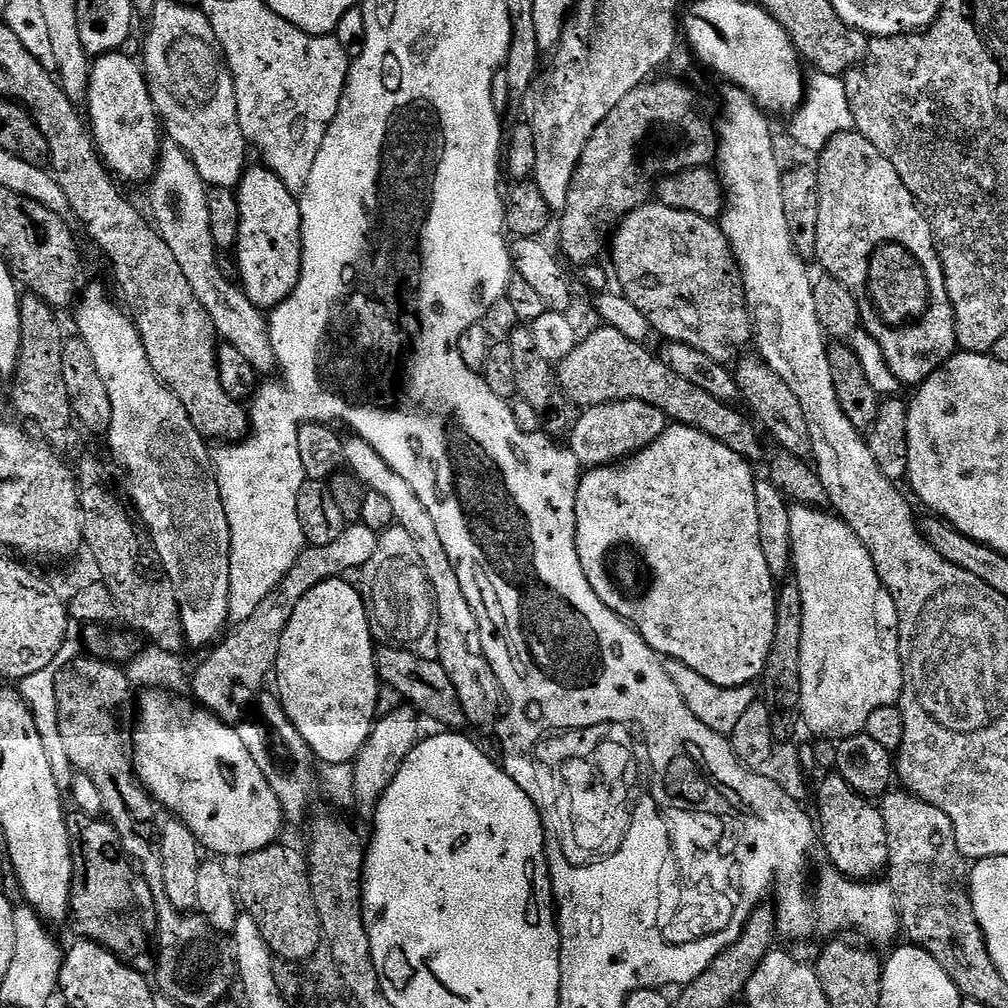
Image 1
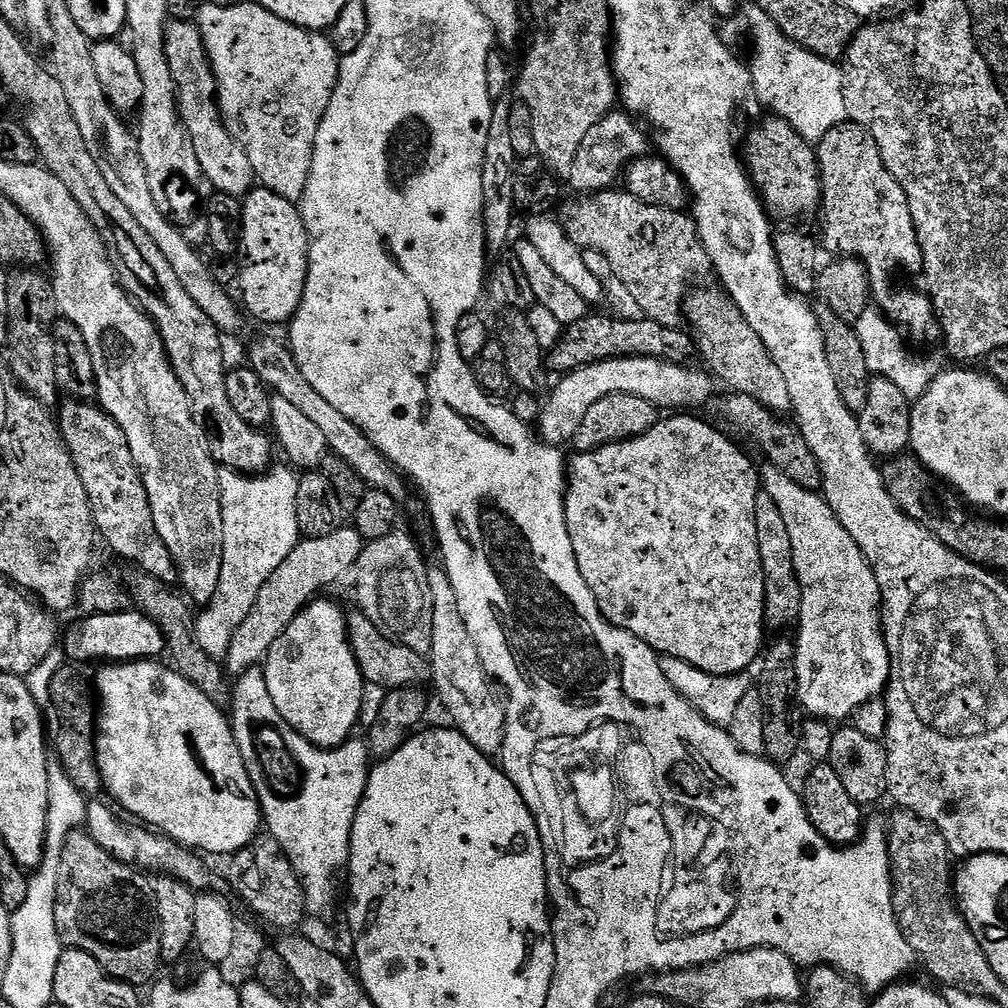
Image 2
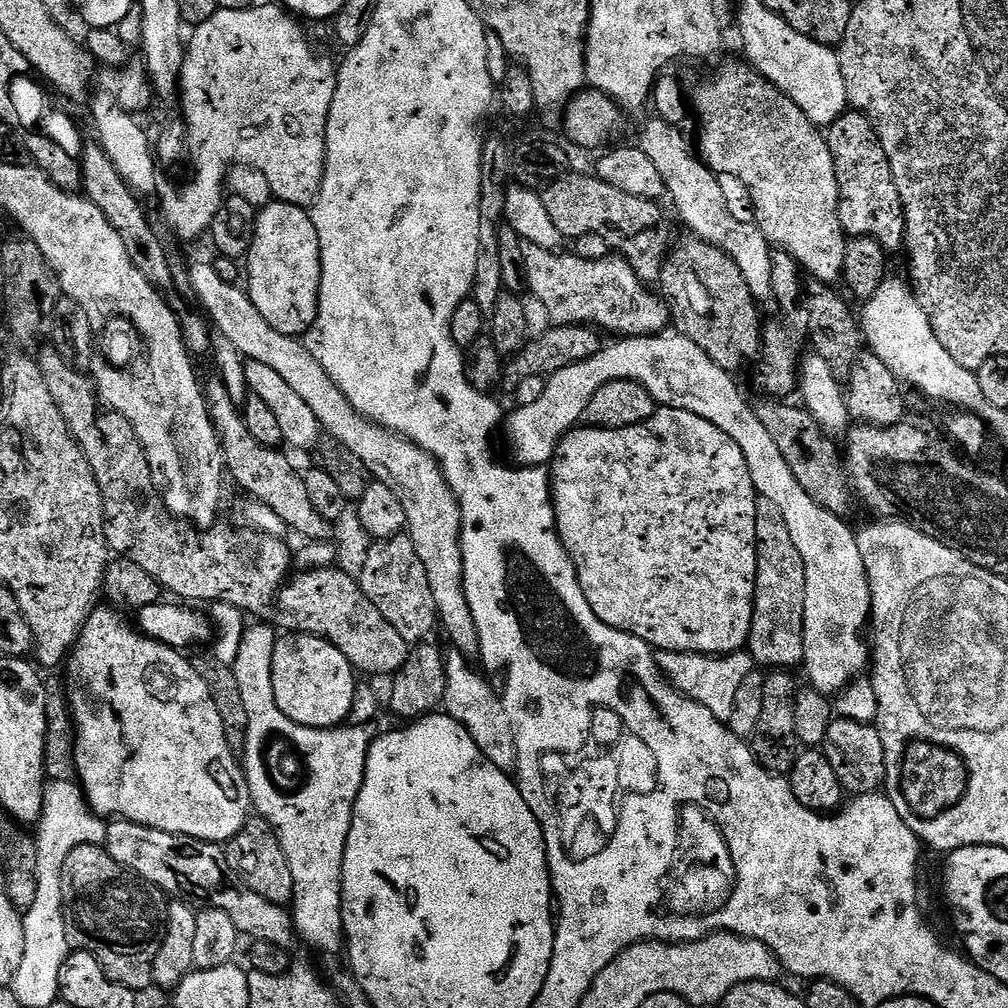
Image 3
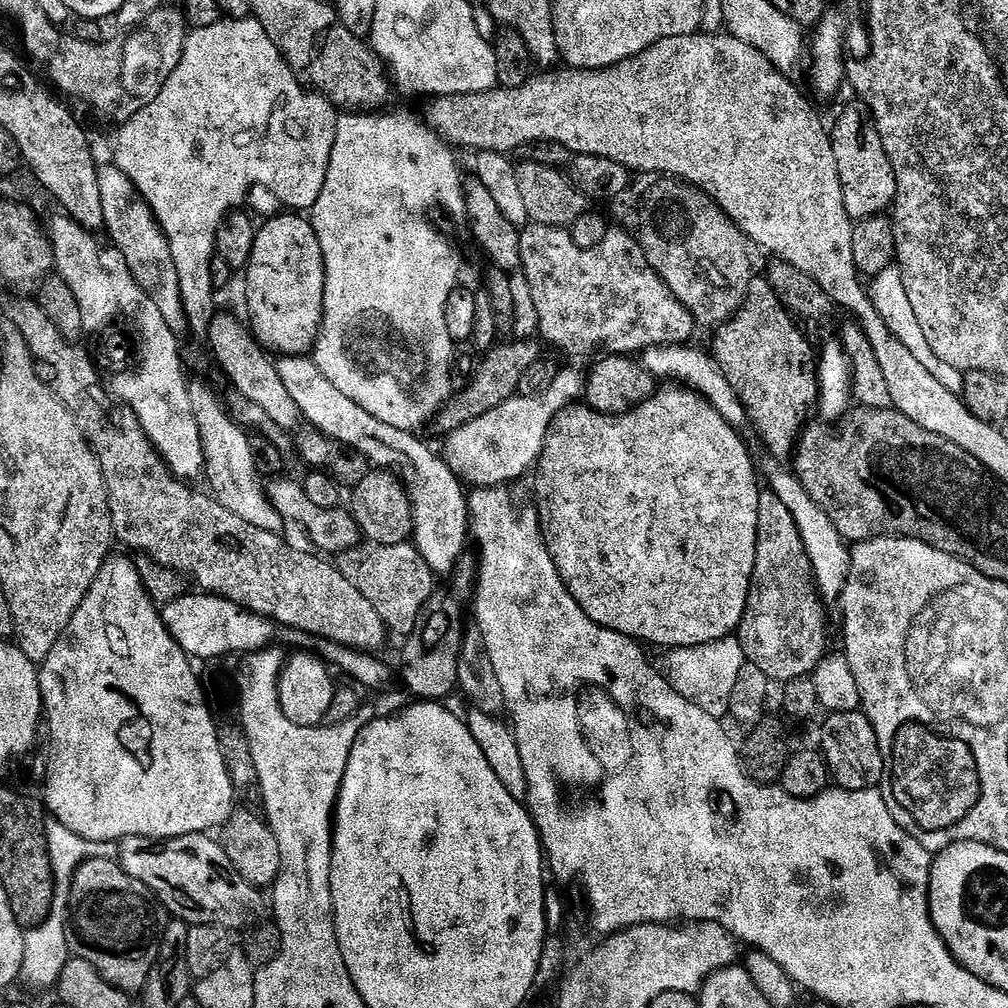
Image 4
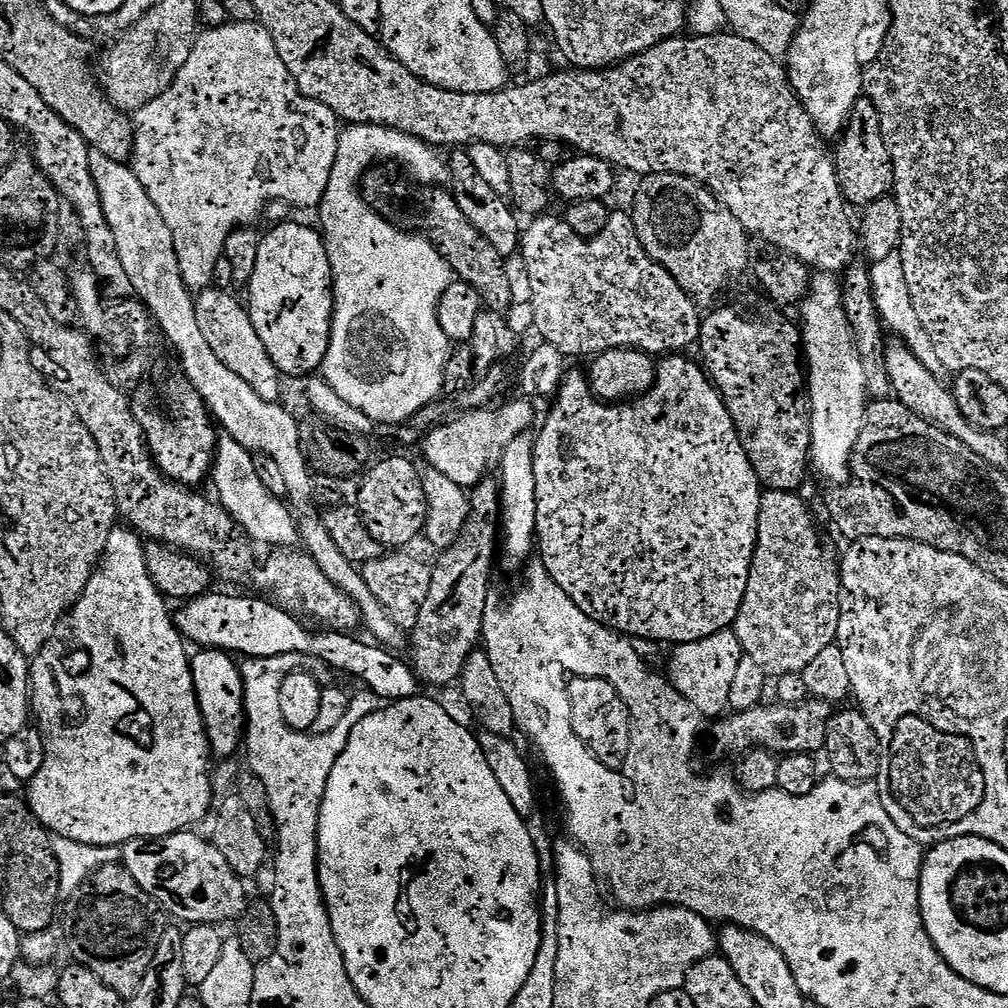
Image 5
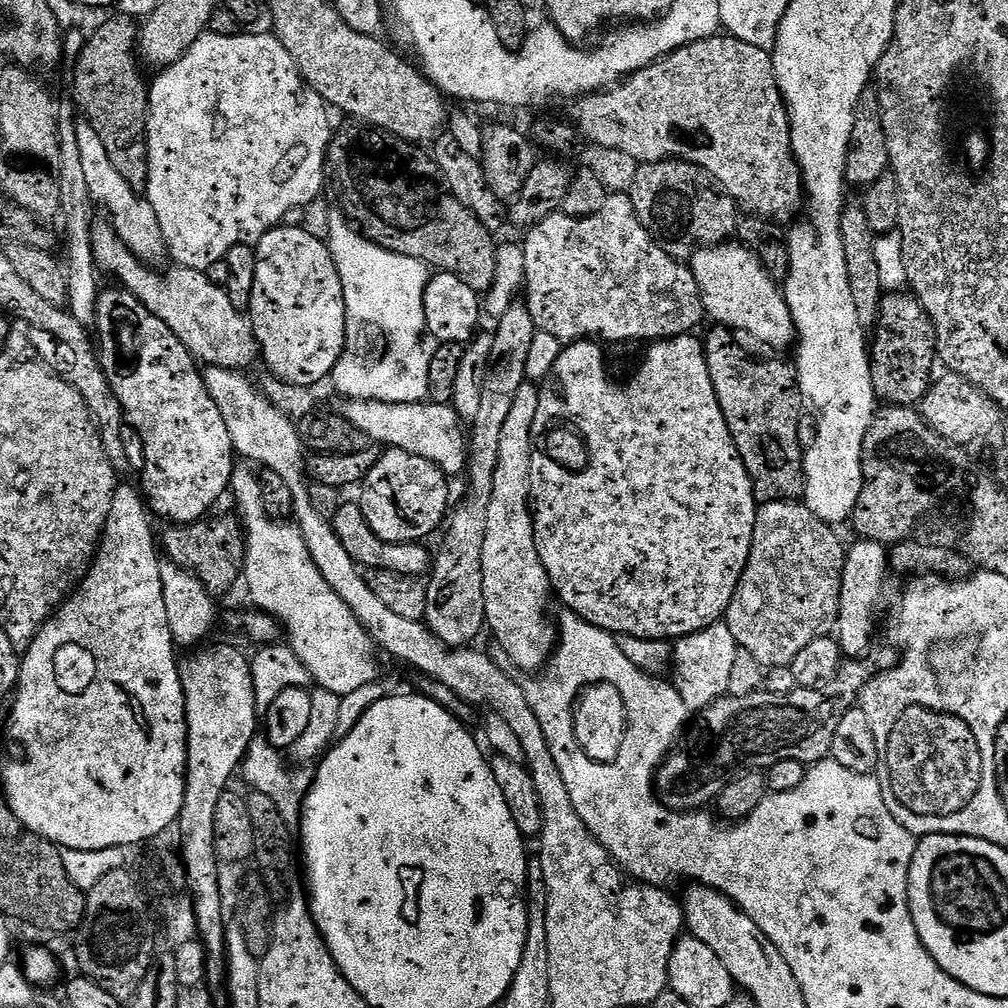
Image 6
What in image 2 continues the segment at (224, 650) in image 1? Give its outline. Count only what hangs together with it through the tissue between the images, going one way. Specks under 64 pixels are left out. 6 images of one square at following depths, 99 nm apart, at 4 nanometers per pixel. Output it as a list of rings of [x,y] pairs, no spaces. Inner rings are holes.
[[[341,526],[328,535],[301,539],[263,584],[250,614],[232,636],[231,646],[226,650],[227,669],[242,672],[257,665],[293,618],[319,593],[317,591],[332,585],[355,567],[363,545],[363,537],[352,526]]]

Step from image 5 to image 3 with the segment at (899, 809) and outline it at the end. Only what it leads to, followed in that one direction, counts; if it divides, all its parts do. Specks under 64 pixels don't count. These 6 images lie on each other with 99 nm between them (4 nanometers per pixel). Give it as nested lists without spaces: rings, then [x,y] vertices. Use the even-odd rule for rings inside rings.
[[[913,742],[905,747],[898,775],[903,807],[908,807],[911,815],[921,820],[933,820],[938,814],[950,810],[964,797],[968,788],[968,771],[960,756],[948,748],[939,748],[927,742]]]

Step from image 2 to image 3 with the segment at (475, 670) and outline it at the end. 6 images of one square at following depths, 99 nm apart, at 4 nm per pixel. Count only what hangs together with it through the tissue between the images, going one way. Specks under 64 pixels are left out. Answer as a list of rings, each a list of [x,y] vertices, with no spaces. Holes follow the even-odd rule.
[[[455,650],[445,655],[446,690],[444,691],[443,711],[464,727],[464,732],[470,734],[474,746],[478,746],[480,753],[493,766],[505,770],[515,769],[516,743],[512,737],[510,722],[506,718],[500,701],[500,692],[479,671],[476,673],[468,664],[471,664],[469,659]]]

